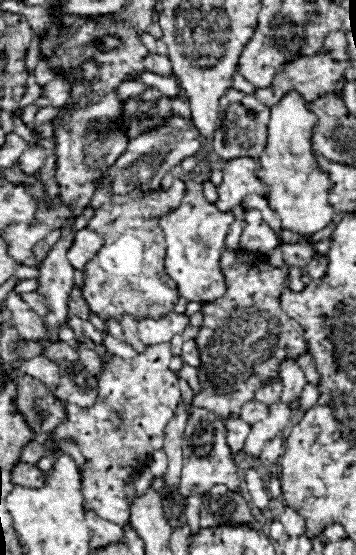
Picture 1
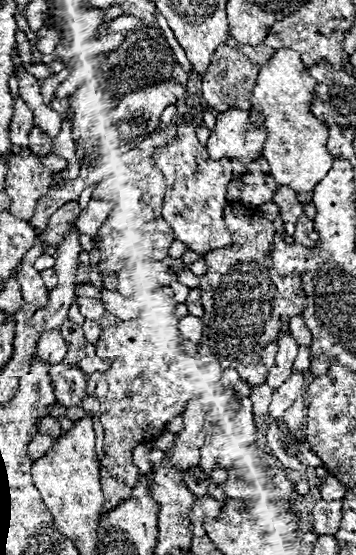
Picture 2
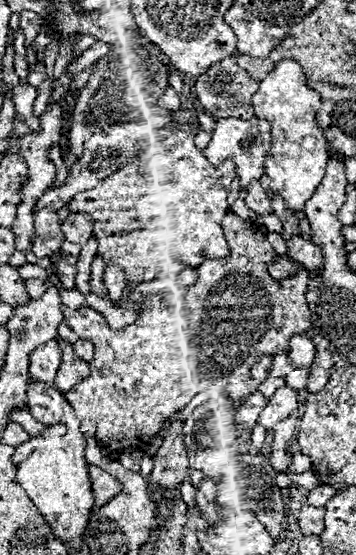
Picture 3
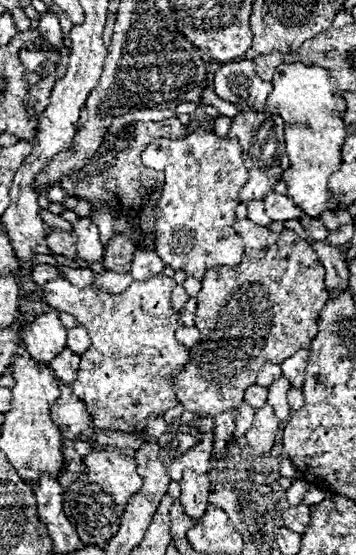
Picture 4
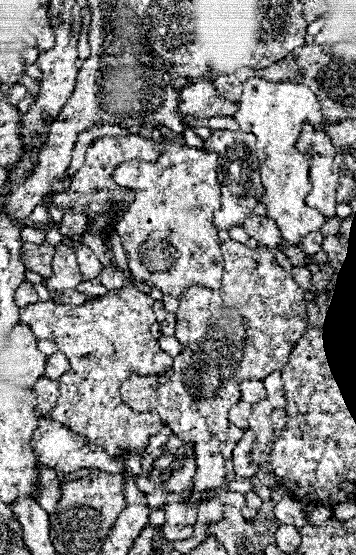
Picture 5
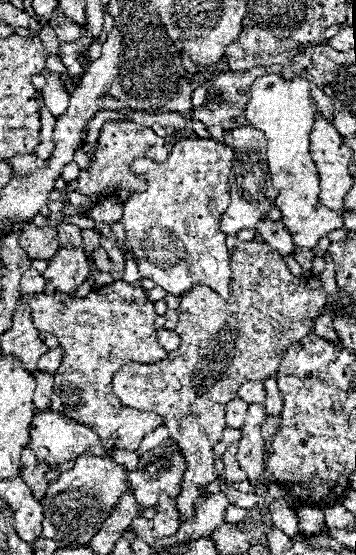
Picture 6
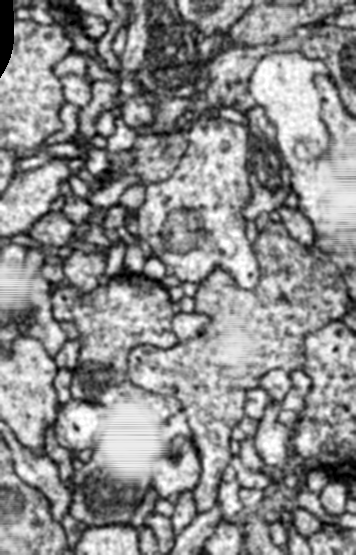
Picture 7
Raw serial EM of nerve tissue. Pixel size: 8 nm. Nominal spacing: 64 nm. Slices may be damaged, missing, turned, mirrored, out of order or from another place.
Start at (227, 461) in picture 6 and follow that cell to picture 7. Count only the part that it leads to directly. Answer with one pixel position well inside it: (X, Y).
(248, 454)

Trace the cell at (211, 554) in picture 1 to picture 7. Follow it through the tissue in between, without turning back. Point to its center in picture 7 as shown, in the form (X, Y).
(225, 545)

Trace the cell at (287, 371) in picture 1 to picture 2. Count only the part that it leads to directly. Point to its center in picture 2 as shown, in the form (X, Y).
(287, 351)

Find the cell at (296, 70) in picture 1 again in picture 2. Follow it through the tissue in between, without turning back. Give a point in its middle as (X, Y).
(318, 30)

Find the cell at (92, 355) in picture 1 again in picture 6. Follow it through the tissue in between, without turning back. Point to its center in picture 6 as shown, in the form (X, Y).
(52, 361)

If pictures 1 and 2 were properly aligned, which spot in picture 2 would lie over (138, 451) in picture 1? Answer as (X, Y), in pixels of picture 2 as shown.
(155, 417)

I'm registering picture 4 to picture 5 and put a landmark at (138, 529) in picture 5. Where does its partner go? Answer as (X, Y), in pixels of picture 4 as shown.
(156, 502)

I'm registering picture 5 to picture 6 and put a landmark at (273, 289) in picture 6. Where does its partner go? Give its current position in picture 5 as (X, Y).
(269, 287)

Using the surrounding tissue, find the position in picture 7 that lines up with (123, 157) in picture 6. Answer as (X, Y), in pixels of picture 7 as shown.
(147, 149)

